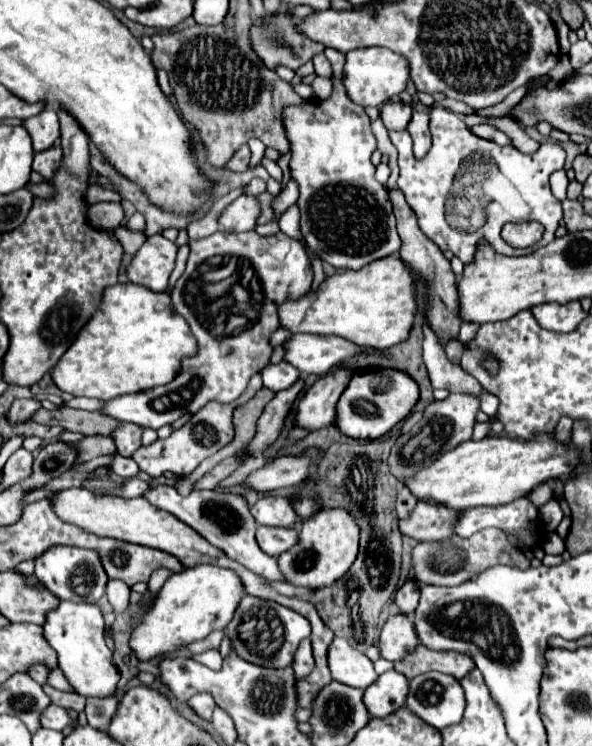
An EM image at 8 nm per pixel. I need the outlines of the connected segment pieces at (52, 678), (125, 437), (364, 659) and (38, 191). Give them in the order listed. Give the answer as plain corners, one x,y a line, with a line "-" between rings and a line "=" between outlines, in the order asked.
54,668
50,670
50,676
48,676
48,684
56,690
62,690
62,692
74,692
74,688
68,684
68,680
64,678
62,670
60,668
=
118,424
118,428
114,428
112,438
116,442
118,454
120,456
132,456
132,452
142,444
142,428
136,424
=
344,638
332,640
328,648
328,668
332,680
362,690
368,688
378,678
370,658
352,648
=
28,182
26,187
32,190
38,198
54,198
54,194
56,194
54,186
48,184
48,182
42,182
40,184
30,184
30,182

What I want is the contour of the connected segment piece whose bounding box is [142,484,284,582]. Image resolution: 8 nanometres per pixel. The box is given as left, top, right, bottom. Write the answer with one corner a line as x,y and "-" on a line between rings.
152,486
142,494
150,504
154,504
160,510
166,510
174,514
178,520
186,522
190,528
194,528
200,536
204,536
210,544
226,552
232,560
240,562
248,570
252,570
258,576
264,576
272,582
284,582
284,576
278,568
278,558
272,558
264,554
256,544
256,520
252,520
252,514
248,510
248,504
244,496
240,494
224,494
218,490
192,490
188,496
180,496
172,486

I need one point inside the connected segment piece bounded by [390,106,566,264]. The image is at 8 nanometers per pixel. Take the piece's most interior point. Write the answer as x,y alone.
464,189

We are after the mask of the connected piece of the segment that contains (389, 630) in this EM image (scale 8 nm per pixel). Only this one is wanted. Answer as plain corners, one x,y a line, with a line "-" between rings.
390,614
388,622
382,626
380,632
380,656
390,662
402,660
408,652
418,646
416,632
412,632
412,616
396,616

